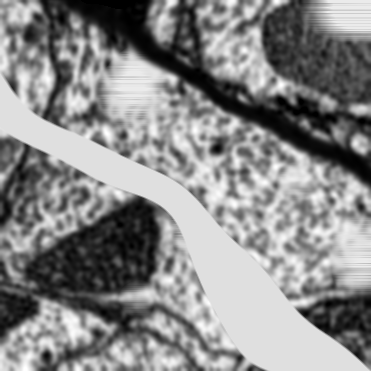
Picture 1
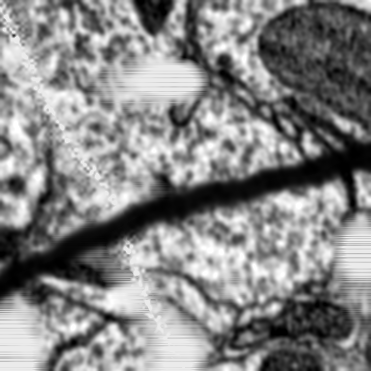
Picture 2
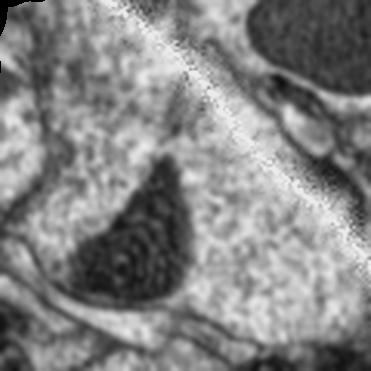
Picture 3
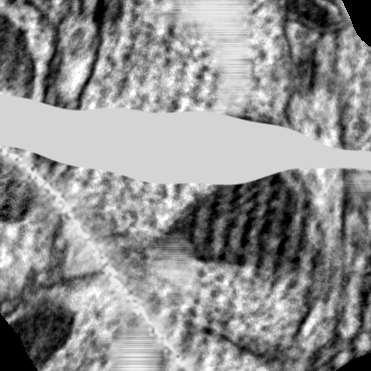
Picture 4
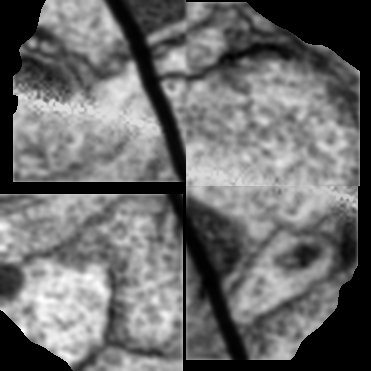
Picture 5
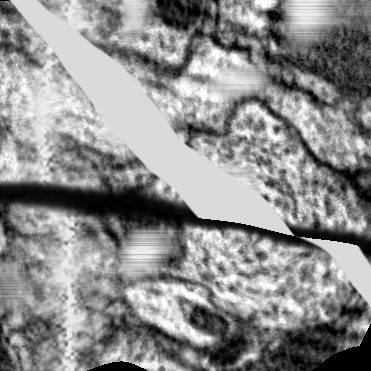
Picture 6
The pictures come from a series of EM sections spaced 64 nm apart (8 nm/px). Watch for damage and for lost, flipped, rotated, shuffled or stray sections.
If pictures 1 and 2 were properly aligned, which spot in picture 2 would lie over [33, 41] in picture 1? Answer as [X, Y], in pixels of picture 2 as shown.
[14, 111]

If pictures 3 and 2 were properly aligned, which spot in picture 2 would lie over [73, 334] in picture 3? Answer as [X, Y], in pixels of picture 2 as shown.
[58, 312]

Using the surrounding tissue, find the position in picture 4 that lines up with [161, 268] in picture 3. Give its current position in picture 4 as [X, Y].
[257, 201]

